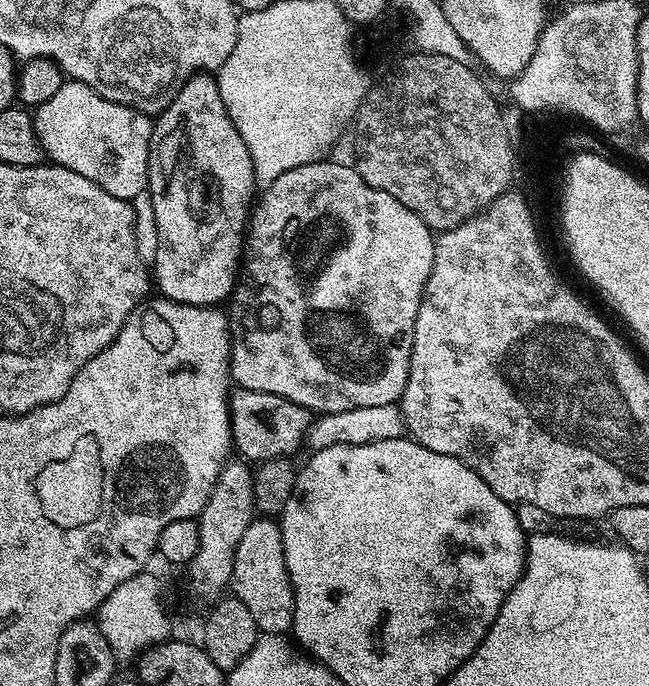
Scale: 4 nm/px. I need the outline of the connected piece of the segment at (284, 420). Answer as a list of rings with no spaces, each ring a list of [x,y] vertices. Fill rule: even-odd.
[[[236,388],[235,391],[229,395],[228,398],[228,413],[230,414],[230,426],[232,427],[232,447],[238,453],[241,452],[243,459],[248,462],[263,462],[266,460],[278,460],[281,458],[291,457],[293,454],[291,452],[296,452],[305,443],[306,437],[308,435],[308,428],[312,424],[314,419],[313,413],[309,412],[307,408],[298,406],[294,402],[290,402],[286,398],[282,398],[278,394],[266,394],[262,390],[246,390],[245,388]]]

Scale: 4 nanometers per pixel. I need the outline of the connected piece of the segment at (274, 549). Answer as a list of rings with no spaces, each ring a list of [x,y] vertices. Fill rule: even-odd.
[[[256,518],[250,526],[246,526],[246,535],[242,542],[238,542],[238,550],[234,558],[234,570],[230,581],[231,595],[236,596],[254,614],[254,622],[260,632],[274,632],[284,634],[292,627],[292,615],[294,614],[294,590],[290,582],[290,574],[286,570],[286,554],[282,546],[282,534],[280,525],[272,518]]]

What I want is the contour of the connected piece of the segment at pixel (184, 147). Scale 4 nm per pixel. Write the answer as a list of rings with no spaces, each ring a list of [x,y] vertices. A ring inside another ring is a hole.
[[[197,74],[190,77],[189,80],[185,80],[176,97],[170,102],[170,106],[166,106],[163,112],[155,117],[152,126],[152,137],[150,138],[147,193],[152,200],[154,222],[158,226],[158,254],[154,265],[154,284],[155,287],[156,284],[160,287],[159,295],[165,300],[173,300],[179,304],[189,304],[190,306],[211,308],[223,305],[231,297],[232,289],[236,286],[236,278],[244,251],[244,237],[250,213],[254,207],[254,201],[258,196],[258,185],[254,174],[254,162],[250,158],[250,150],[246,150],[246,142],[242,142],[242,134],[238,134],[234,122],[230,122],[230,114],[222,102],[222,94],[211,75]]]

